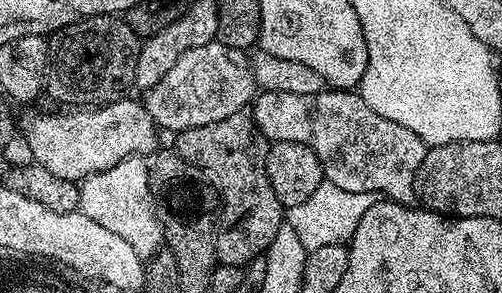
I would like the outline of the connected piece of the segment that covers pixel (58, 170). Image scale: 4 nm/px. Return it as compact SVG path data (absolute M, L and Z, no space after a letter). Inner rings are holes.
M129 100L112 101L111 104L100 107L77 107L72 111L41 113L38 117L31 118L25 125L25 141L29 144L30 155L33 156L30 158L36 164L47 167L47 171L59 175L59 179L80 183L92 173L107 171L111 167L115 167L115 163L119 163L123 159L152 154L159 145L157 142L159 130L153 124L151 115L145 109L144 104L140 100Z

